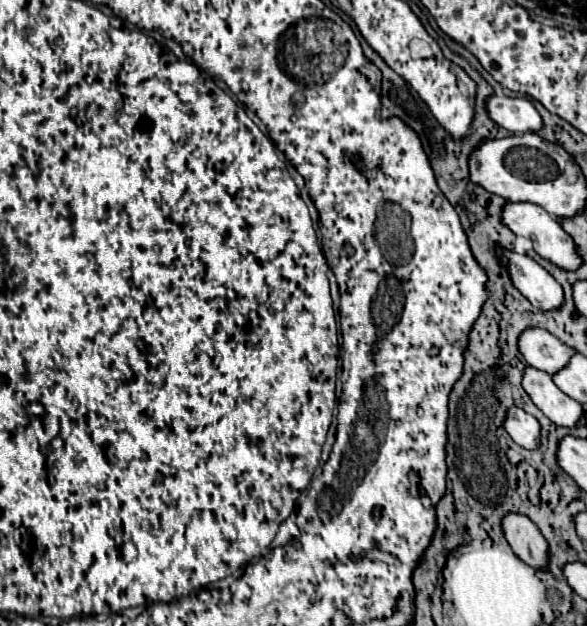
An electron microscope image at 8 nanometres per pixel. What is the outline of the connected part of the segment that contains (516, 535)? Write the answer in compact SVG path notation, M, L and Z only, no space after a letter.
M507 515L503 519L505 537L513 553L523 559L527 565L547 571L549 567L549 545L541 535L539 527L525 515Z

